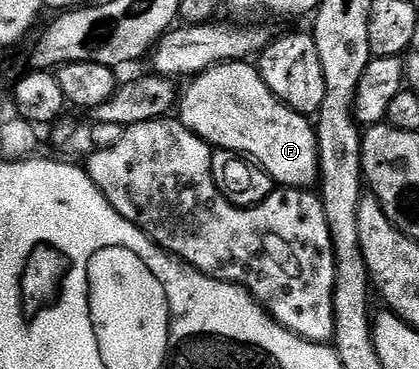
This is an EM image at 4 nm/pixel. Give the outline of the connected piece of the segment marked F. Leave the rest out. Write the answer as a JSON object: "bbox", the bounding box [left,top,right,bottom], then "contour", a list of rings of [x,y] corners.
{"bbox":[180,59,318,189],"contour":[[[239,59],[215,65],[199,73],[189,82],[186,94],[181,94],[180,120],[186,128],[201,137],[215,150],[228,149],[232,153],[253,159],[279,186],[305,189],[313,186],[318,179],[318,135],[309,116],[288,108],[264,83],[262,74],[253,64]]]}

